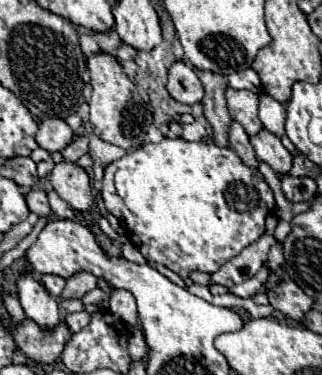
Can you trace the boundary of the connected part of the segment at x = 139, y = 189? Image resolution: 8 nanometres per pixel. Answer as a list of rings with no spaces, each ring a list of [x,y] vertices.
[[[169,137],[127,151],[125,157],[107,165],[101,197],[107,211],[125,225],[129,239],[139,247],[143,257],[165,265],[181,277],[187,277],[195,269],[213,273],[225,261],[239,255],[265,233],[265,217],[275,207],[273,191],[263,175],[247,167],[235,151],[217,147],[215,143],[189,143]]]

